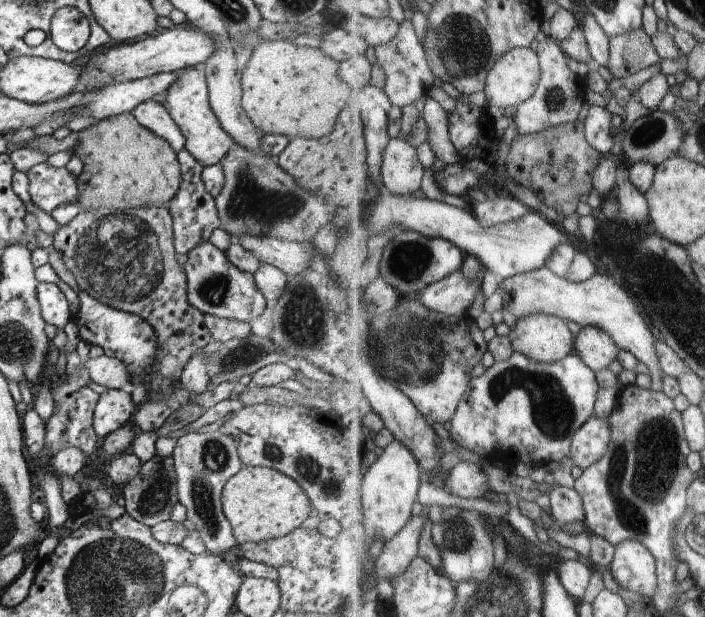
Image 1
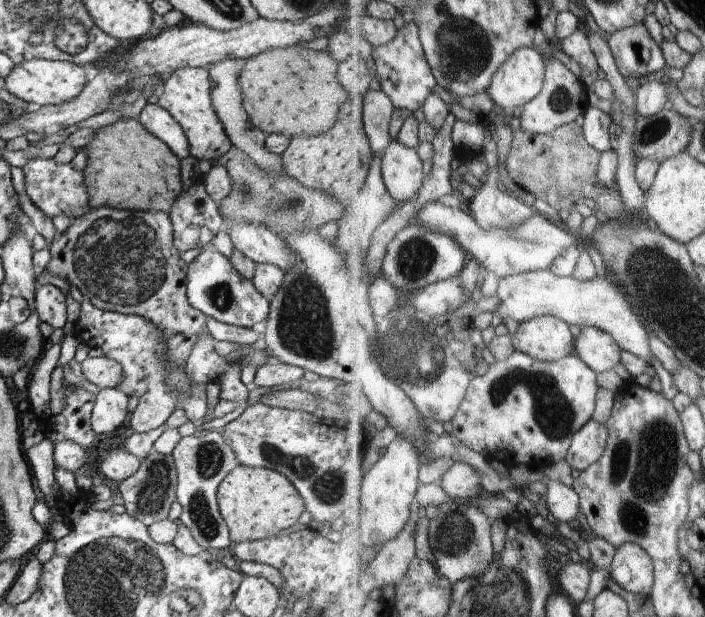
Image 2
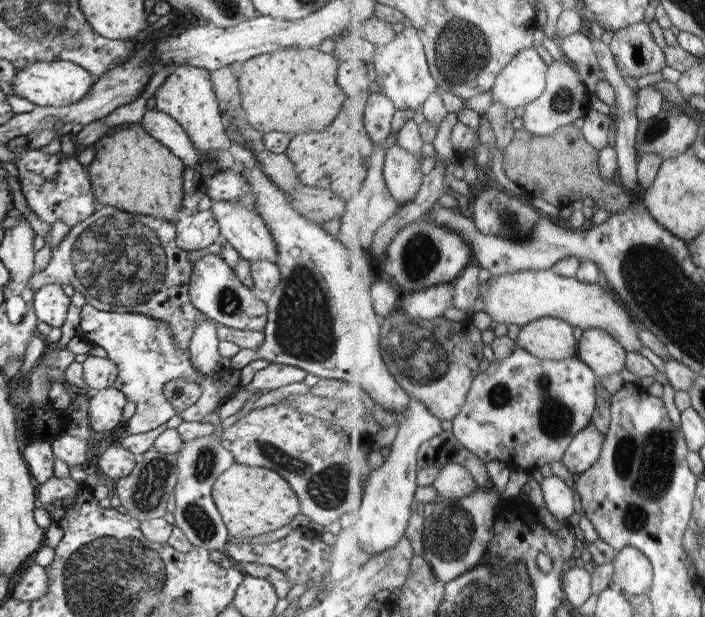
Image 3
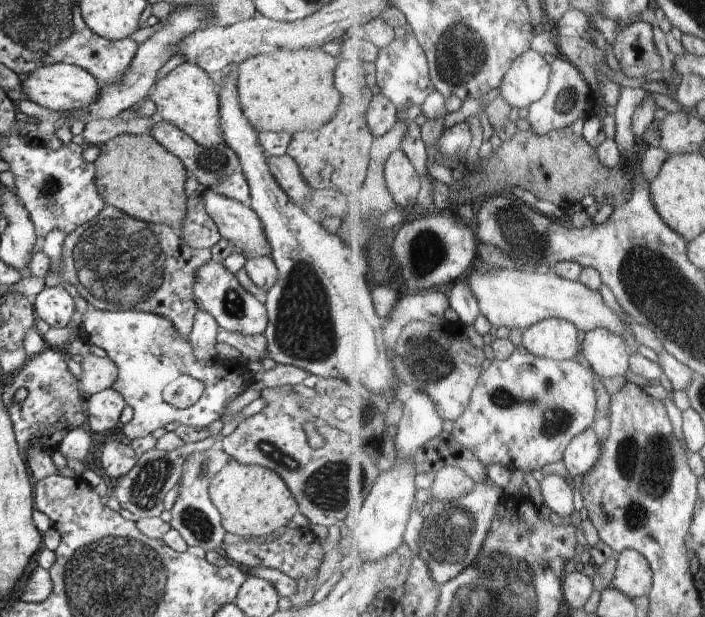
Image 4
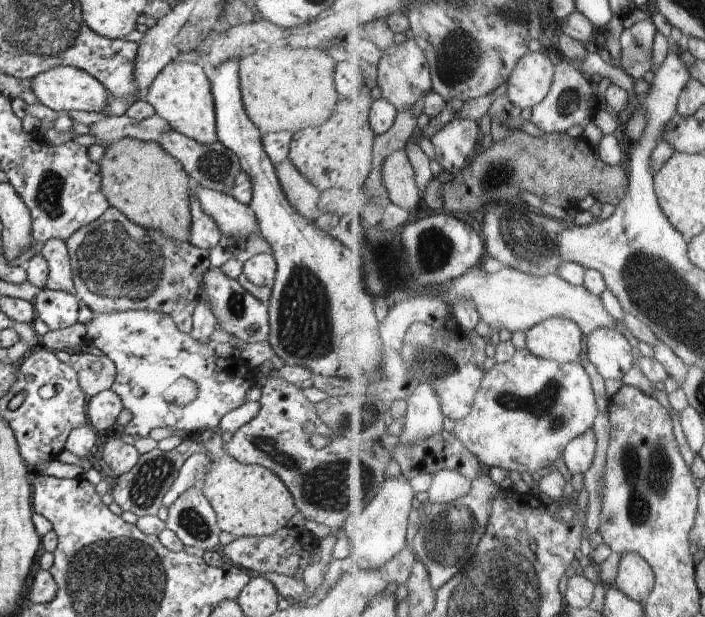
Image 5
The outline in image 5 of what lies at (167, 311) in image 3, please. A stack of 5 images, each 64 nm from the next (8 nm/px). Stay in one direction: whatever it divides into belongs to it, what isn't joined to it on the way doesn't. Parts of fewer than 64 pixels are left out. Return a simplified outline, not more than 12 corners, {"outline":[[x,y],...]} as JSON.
{"outline":[[113,206],[65,245],[94,313],[191,332],[208,249]]}

